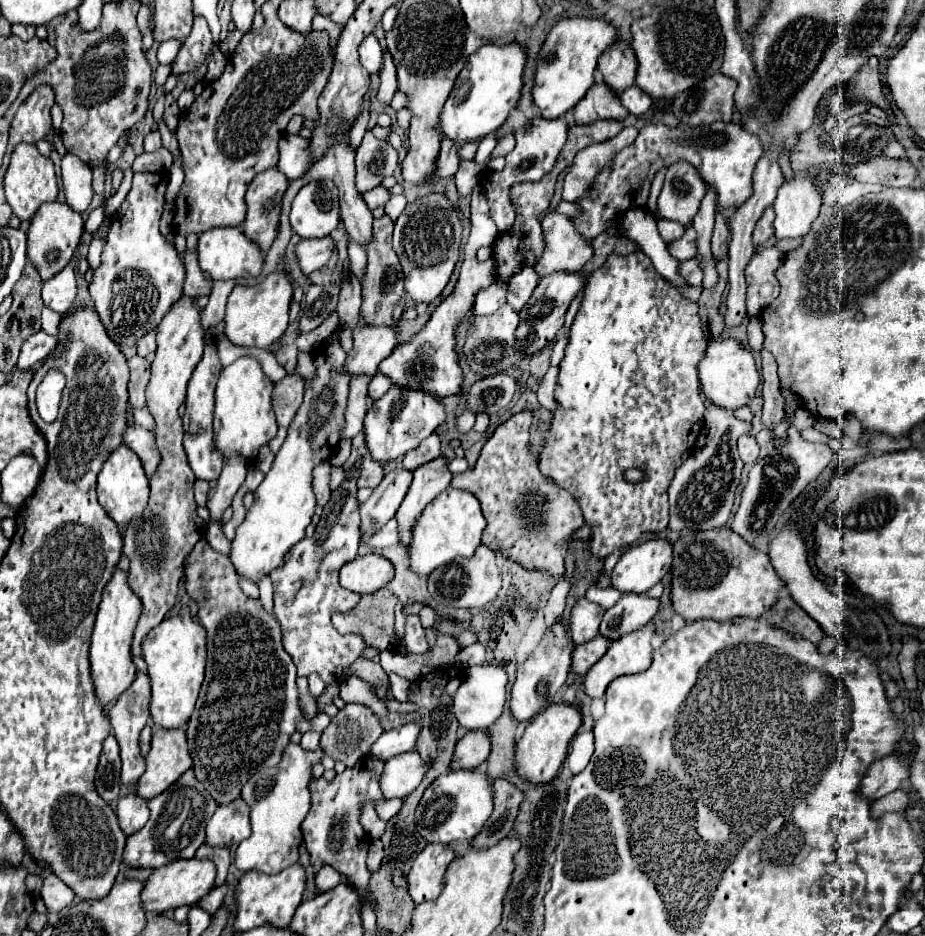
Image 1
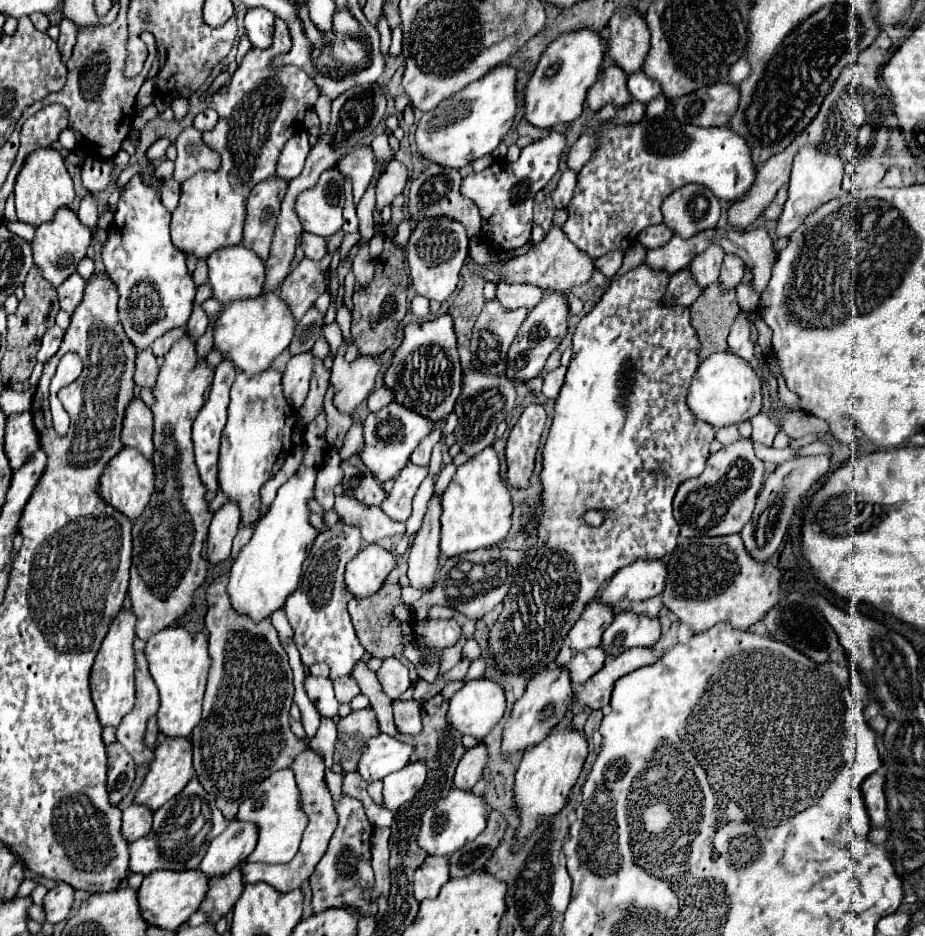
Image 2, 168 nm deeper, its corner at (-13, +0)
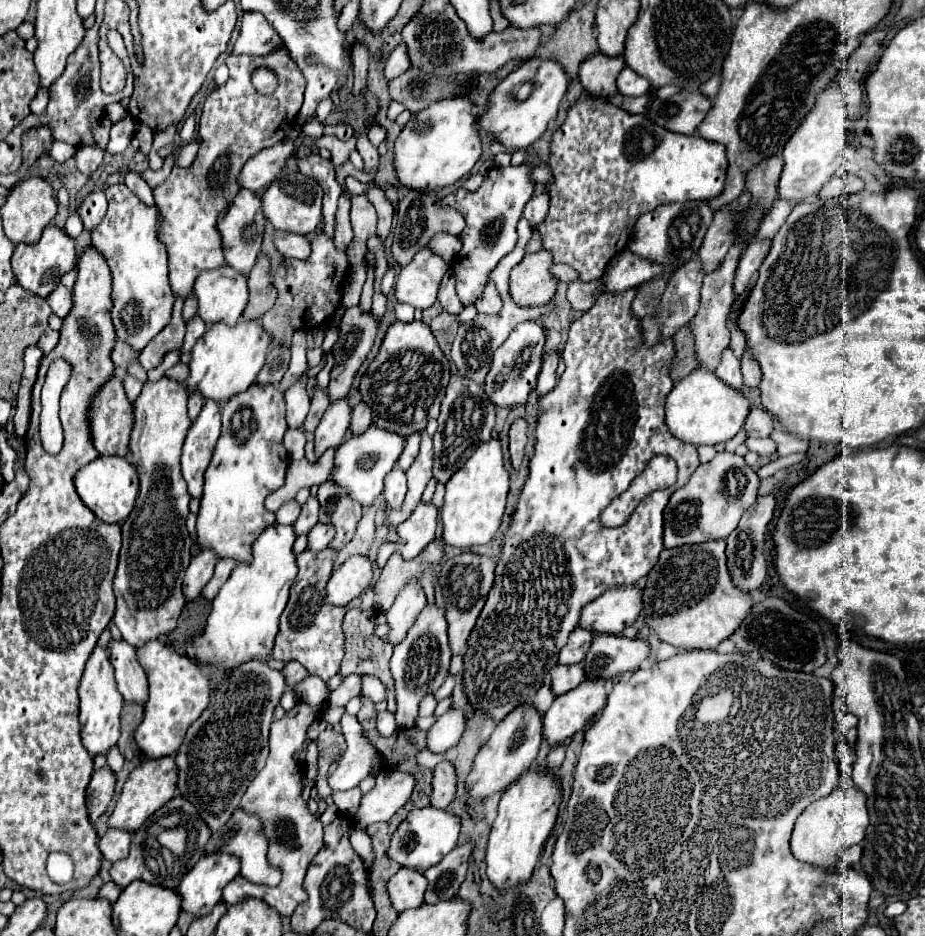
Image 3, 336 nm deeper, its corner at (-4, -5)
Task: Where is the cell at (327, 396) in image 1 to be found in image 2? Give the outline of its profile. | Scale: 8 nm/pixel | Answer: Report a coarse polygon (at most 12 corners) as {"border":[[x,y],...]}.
{"border":[[321,411],[303,461],[239,551],[231,605],[255,621],[285,605],[319,531],[309,523],[331,449]]}

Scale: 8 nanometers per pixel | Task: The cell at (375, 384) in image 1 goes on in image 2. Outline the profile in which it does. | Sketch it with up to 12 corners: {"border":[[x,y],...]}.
{"border":[[383,385],[369,395],[369,411],[393,401],[393,391]]}

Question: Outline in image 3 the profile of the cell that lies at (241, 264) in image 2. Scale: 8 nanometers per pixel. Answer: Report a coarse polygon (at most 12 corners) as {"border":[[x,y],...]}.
{"border":[[230,266],[196,278],[198,316],[234,326],[248,280]]}

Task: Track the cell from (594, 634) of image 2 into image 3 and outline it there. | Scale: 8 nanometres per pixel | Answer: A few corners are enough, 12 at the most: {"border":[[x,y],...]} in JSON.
{"border":[[576,628],[558,664],[580,664],[594,634]]}

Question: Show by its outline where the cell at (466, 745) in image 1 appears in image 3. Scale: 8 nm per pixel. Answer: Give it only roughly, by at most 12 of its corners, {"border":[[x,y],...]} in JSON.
{"border":[[444,760],[434,768],[430,806],[444,810],[456,792],[456,774]]}

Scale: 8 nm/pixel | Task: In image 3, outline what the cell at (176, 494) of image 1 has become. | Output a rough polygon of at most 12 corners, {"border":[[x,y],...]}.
{"border":[[184,386],[132,404],[140,494],[122,524],[114,622],[134,648],[172,632],[192,558]]}

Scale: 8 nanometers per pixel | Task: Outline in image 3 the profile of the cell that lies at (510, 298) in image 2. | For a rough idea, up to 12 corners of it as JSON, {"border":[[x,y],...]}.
{"border":[[488,282],[484,294],[476,300],[482,314],[498,314],[502,300],[494,282]]}

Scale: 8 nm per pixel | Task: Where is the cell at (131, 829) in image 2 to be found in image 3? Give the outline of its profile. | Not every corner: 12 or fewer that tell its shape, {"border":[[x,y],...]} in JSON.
{"border":[[108,830],[98,848],[106,860],[128,856],[132,834]]}

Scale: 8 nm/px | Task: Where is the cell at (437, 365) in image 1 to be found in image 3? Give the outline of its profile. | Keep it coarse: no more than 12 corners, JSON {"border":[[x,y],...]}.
{"border":[[424,322],[390,324],[360,380],[380,430],[438,418],[450,366]]}

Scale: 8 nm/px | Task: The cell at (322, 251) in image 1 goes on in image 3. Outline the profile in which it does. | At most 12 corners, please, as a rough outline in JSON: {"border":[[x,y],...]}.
{"border":[[274,232],[274,246],[284,258],[306,260],[306,236]]}

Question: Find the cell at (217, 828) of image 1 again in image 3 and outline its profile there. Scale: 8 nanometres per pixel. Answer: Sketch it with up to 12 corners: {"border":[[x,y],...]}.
{"border":[[230,854],[200,858],[176,888],[182,912],[208,916],[240,874]]}

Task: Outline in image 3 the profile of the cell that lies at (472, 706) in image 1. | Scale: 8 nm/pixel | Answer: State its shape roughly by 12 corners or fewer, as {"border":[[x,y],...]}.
{"border":[[450,708],[428,730],[426,748],[444,754],[458,744],[464,714]]}

